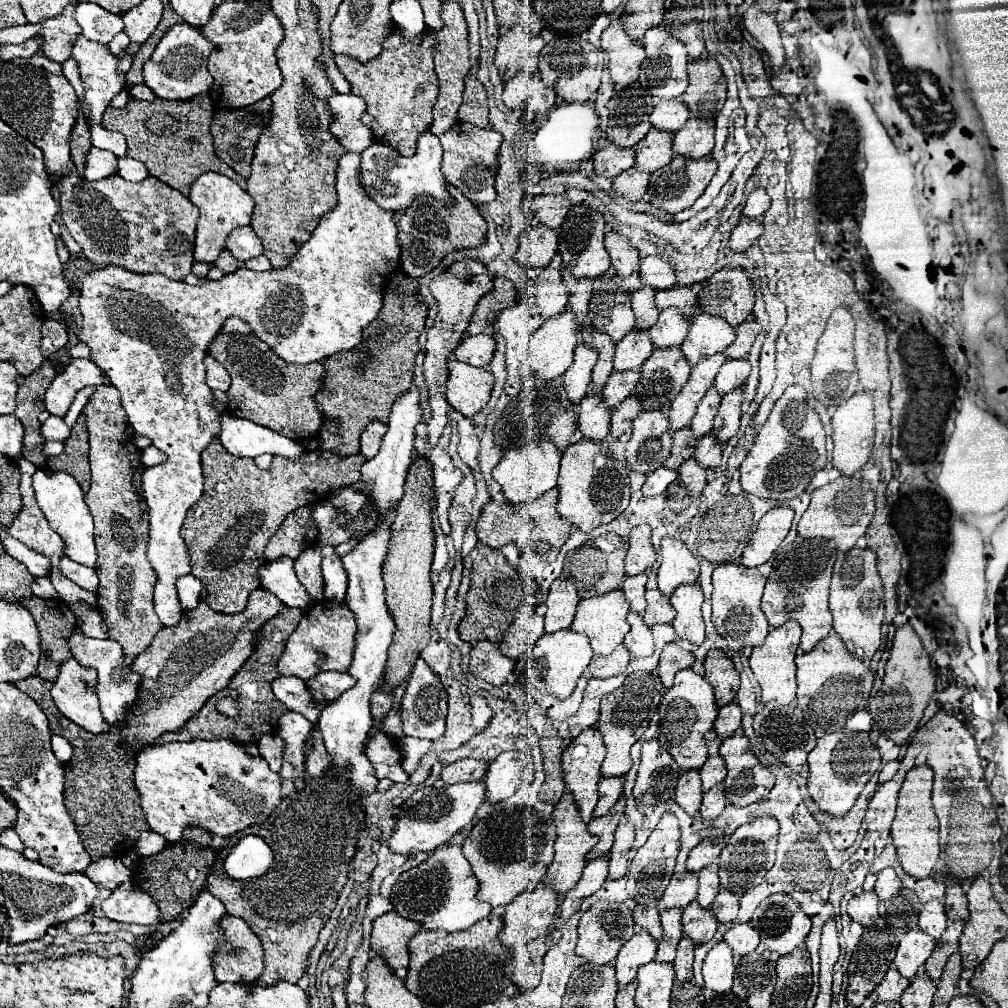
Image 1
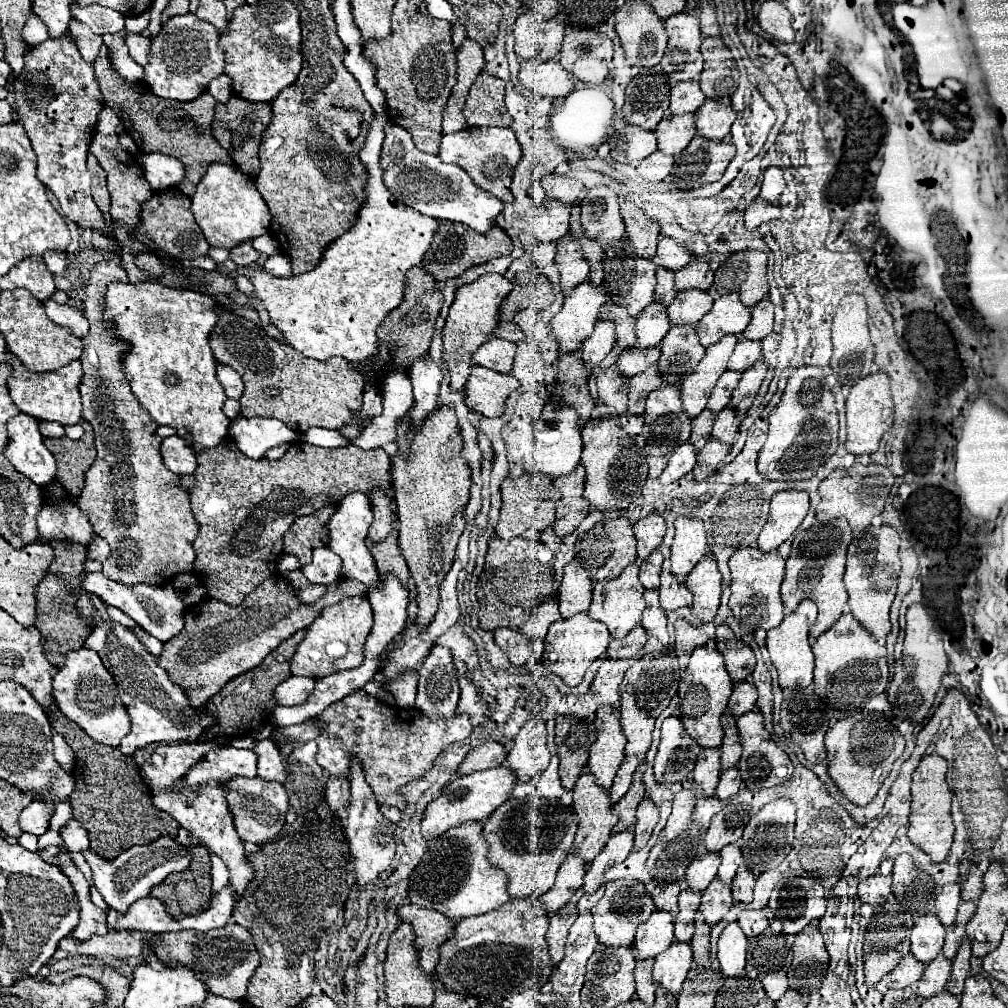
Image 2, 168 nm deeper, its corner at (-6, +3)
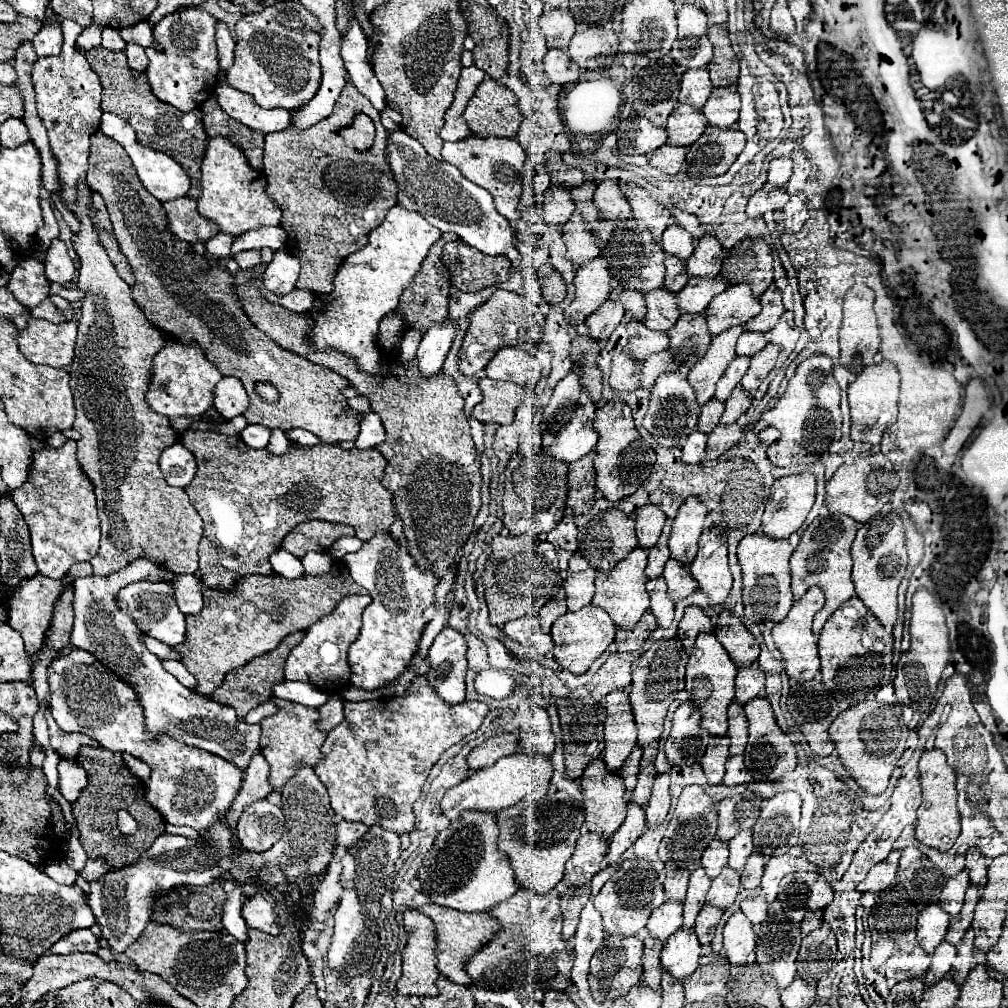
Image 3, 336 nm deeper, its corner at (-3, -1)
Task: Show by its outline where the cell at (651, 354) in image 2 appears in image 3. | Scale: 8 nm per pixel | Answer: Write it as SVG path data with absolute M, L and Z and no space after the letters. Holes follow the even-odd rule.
M632 320L628 322L628 346L626 350L636 358L636 362L646 360L646 356L662 352L668 348L668 334L648 330L644 324Z

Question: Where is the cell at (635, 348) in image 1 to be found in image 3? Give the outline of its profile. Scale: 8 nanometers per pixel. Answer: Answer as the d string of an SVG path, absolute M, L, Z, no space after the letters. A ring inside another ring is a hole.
M656 288L648 292L644 298L646 298L646 318L644 318L646 328L668 332L672 324L676 324L676 320L680 318L680 312L676 306L678 302L676 294L664 288Z

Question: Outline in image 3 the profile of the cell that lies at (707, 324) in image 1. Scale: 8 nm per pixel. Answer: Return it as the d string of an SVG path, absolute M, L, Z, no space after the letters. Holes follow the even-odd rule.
M746 284L728 286L720 296L714 296L706 308L706 322L710 336L716 336L732 326L742 326L760 312L760 302L752 296Z

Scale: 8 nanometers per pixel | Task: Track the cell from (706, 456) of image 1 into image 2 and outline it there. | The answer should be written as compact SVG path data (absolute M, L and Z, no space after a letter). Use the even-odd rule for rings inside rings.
M725 406L725 408L717 414L717 420L715 420L711 438L713 438L713 440L721 440L723 444L733 444L741 420L743 420L741 414L735 412L733 406Z

